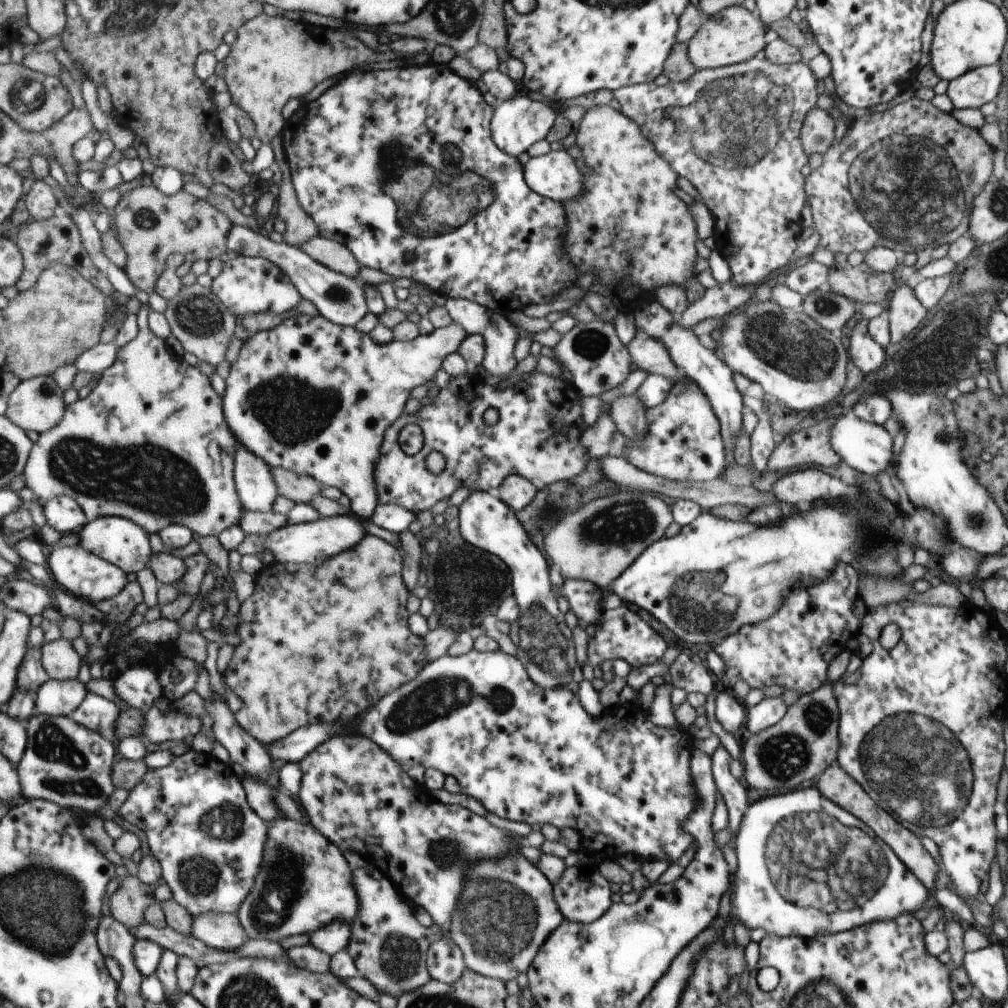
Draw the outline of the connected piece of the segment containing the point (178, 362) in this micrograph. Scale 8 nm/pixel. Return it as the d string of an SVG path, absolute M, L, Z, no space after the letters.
M149 303L141 304L135 317L139 324L139 334L135 340L128 342L119 349L119 356L111 368L107 368L101 375L97 386L87 398L80 398L77 402L67 406L64 420L59 426L48 430L47 433L39 434L34 443L33 452L25 467L25 482L27 488L37 498L37 501L44 506L59 496L71 496L85 511L89 521L95 521L101 517L121 517L139 524L151 534L158 534L166 526L177 523L188 526L196 535L206 537L209 535L219 536L225 528L239 525L241 514L246 510L242 506L241 497L237 490L236 483L236 459L237 447L240 443L233 431L229 428L228 419L224 414L224 399L219 392L213 388L212 380L201 372L201 368L189 365L183 358L174 356L167 344L167 340L157 336L149 326L149 314L152 307Z

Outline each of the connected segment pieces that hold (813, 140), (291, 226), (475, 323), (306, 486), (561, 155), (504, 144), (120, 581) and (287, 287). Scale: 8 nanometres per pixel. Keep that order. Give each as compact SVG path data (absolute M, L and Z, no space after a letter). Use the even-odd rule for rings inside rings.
M816 106L805 113L799 131L805 154L823 154L837 142L837 118Z
M275 136L270 142L275 150L275 168L281 172L281 181L279 184L279 194L277 199L277 213L285 225L285 238L289 246L302 248L305 242L315 238L320 233L317 223L306 210L303 210L293 179L291 176L291 167L285 159L285 152L282 148L282 136Z
M446 297L443 307L447 310L452 322L461 326L466 335L480 335L489 324L492 314L490 310L485 310L484 306L465 299Z
M282 467L272 468L271 472L277 482L279 496L295 503L309 503L321 492L320 482L312 476L297 474Z
M565 149L529 157L523 166L529 190L557 202L569 202L583 192L583 174Z
M517 92L513 98L495 104L491 122L492 141L496 143L505 154L517 158L521 152L525 152L545 138L551 124L553 124L555 112L551 104L547 106L545 100L531 100L525 96L525 92Z
M79 542L76 545L49 550L48 553L48 567L54 580L64 586L69 593L93 603L105 602L105 600L119 596L119 593L132 583L132 576L121 570L120 566L115 566L101 556L85 550Z
M237 256L226 259L221 272L212 280L211 287L239 320L247 314L259 312L275 312L280 315L293 310L303 300L292 278L289 278L280 266L261 257Z

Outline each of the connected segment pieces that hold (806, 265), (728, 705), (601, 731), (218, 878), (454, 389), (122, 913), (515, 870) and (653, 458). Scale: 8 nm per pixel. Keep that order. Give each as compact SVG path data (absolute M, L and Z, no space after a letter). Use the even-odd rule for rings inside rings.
M810 258L809 262L805 261L801 266L791 270L782 283L794 293L807 296L826 283L828 269Z
M719 689L714 701L714 716L721 728L729 734L736 735L741 728L743 720L746 719L745 707L728 689Z
M475 649L469 650L465 654L459 656L445 655L429 661L421 668L413 680L405 682L403 686L399 686L397 690L385 694L381 700L375 702L375 706L363 710L353 726L343 726L343 724L312 724L311 726L301 727L288 737L282 738L279 742L275 742L271 748L267 749L269 756L273 760L281 760L285 763L300 763L308 754L311 754L318 746L324 742L331 740L337 735L343 734L359 734L369 738L371 742L375 742L385 754L389 754L391 758L401 763L408 769L410 766L423 766L423 768L435 768L439 770L445 777L451 776L457 780L461 793L473 798L479 802L487 813L493 813L502 819L513 822L522 822L527 826L533 824L551 824L558 829L573 828L580 835L580 838L591 839L591 818L599 820L599 824L603 822L603 818L607 816L607 820L615 822L623 836L623 842L627 846L618 848L624 855L633 856L640 860L665 860L669 865L675 863L677 858L685 852L689 844L694 841L692 835L684 831L682 826L685 816L691 814L696 809L697 794L693 790L692 775L689 774L689 765L691 754L692 737L676 725L671 728L659 728L655 724L651 724L647 717L647 712L637 709L637 721L632 723L626 716L617 716L616 714L607 714L607 716L591 716L588 714L579 702L577 694L571 692L568 687L559 686L559 688L541 688L529 678L524 670L524 664L514 656L503 653L499 649L493 652L477 652ZM601 804L599 816L595 816L595 806Z
M191 748L165 768L151 768L143 782L136 786L118 810L119 815L137 825L146 834L148 846L159 858L163 881L173 891L174 899L185 906L193 917L205 912L238 914L256 885L264 865L265 844L269 842L269 826L249 804L244 784L228 764Z
M472 368L467 374L451 376L447 386L439 388L437 395L431 398L429 404L421 406L413 414L400 414L396 422L385 430L381 441L379 461L376 465L376 472L373 474L373 482L376 482L377 502L395 504L417 514L429 510L435 502L449 498L458 488L467 488L469 492L495 491L505 477L513 474L522 476L528 481L537 478L545 486L576 476L585 470L585 466L591 459L587 448L579 444L579 437L587 427L581 418L581 397L572 383L559 376L548 376L537 371L527 374L517 383L504 389L478 381ZM487 408L495 408L498 412L497 422L492 426L485 426L481 418ZM407 424L419 426L422 432L423 446L419 452L411 456L403 454L397 444L398 432ZM431 450L439 452L445 460L445 466L438 474L431 474L425 468L425 456Z
M126 874L111 890L110 914L128 929L145 923L145 910L156 901L157 887L149 886L138 875Z
M509 852L505 858L493 862L479 860L471 868L467 868L463 880L463 892L455 910L451 912L451 924L446 937L461 951L467 970L501 982L515 981L519 973L527 972L539 946L564 919L556 902L553 902L552 885L519 852Z
M689 379L672 384L659 406L645 409L645 436L625 439L625 460L639 470L677 482L707 482L725 468L725 446L719 419L708 398Z

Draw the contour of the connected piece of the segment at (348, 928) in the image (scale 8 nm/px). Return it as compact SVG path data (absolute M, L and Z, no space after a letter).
M335 920L331 924L317 930L311 935L311 944L332 956L345 949L352 937L352 925L343 920Z

